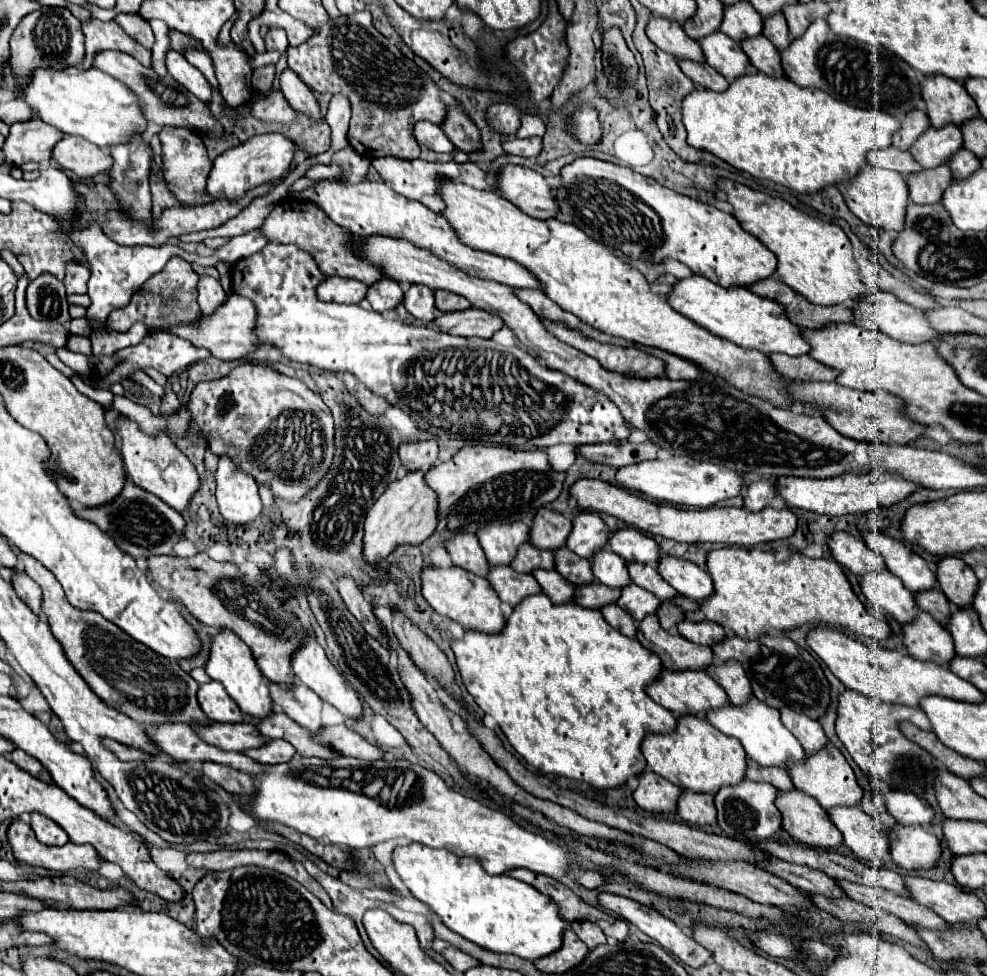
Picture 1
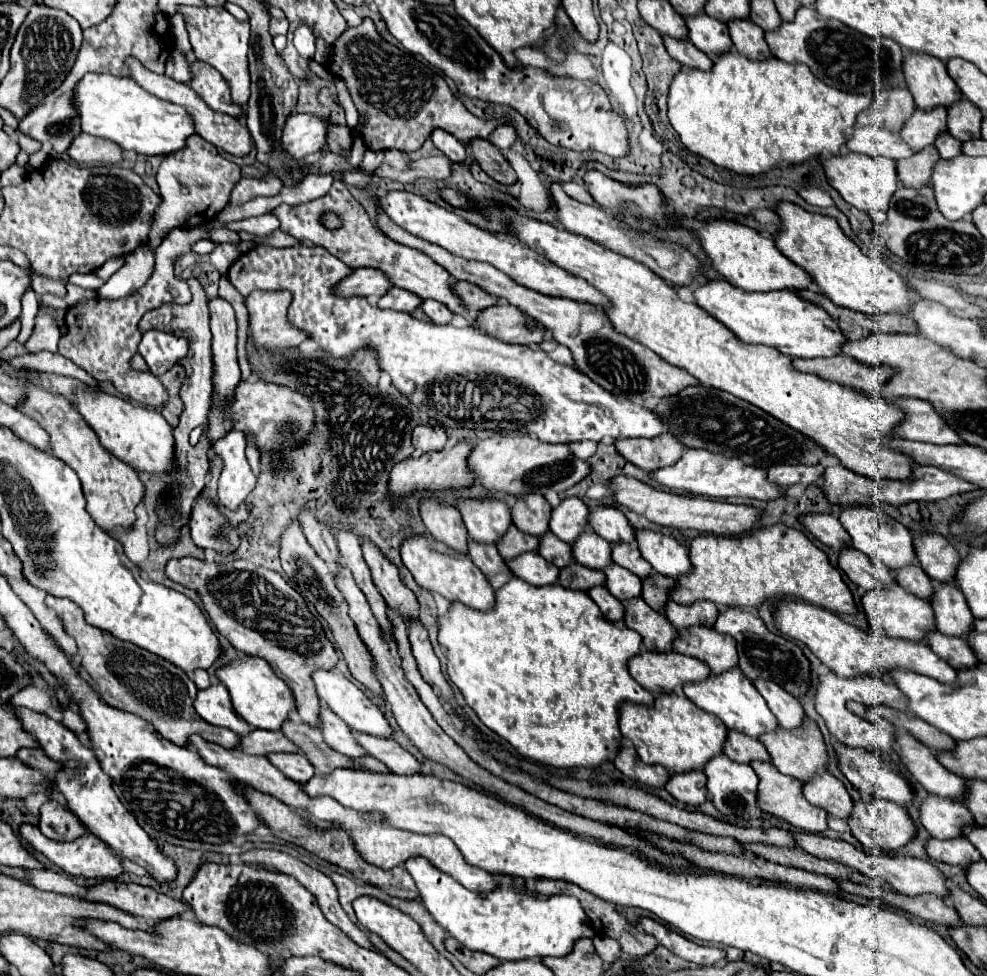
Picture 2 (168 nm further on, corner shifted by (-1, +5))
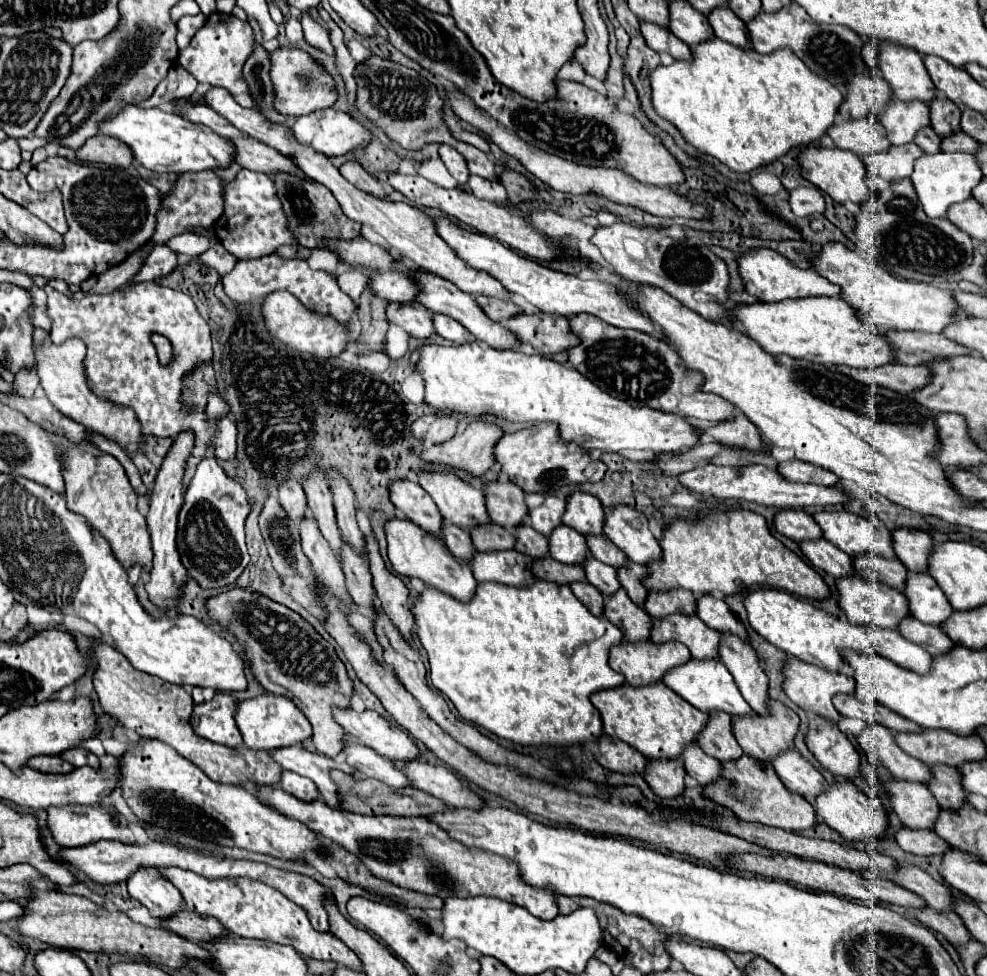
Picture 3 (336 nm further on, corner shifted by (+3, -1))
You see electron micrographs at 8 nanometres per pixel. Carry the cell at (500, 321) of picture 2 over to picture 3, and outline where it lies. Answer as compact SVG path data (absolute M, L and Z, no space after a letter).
M521 312L519 316L507 320L505 326L517 336L521 344L531 344L541 354L563 352L579 344L579 340L571 334L567 320L555 314Z

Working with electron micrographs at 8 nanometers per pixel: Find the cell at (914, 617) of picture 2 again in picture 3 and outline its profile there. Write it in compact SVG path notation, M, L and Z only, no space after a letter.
M841 578L837 580L837 590L839 590L839 608L845 612L851 624L895 630L903 618L911 616L907 606L907 596L885 584L871 582L867 578Z

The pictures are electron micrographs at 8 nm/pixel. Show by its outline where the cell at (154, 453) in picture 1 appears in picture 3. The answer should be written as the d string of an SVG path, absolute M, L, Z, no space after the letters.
M49 338L41 344L41 348L35 350L35 360L37 360L37 374L41 378L41 386L51 400L51 404L63 412L65 416L73 418L75 422L83 424L91 434L105 436L109 440L115 440L127 454L129 454L129 444L137 446L137 452L141 452L141 446L145 444L145 434L141 430L139 418L135 418L135 412L125 406L115 406L113 402L107 402L105 398L99 398L89 382L87 382L87 372L83 366L85 358L85 344L77 338L71 338L63 342L61 346L55 346Z

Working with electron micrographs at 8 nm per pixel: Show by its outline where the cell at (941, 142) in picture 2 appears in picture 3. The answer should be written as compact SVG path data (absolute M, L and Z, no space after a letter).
M931 128L919 130L917 136L915 136L915 144L919 144L919 148L923 148L925 154L941 152L941 138Z

